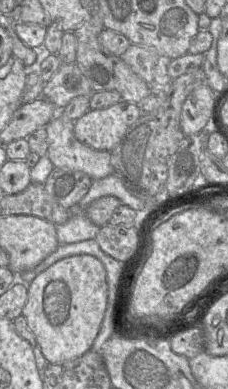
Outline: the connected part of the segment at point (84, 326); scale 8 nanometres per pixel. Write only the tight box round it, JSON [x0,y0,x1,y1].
[22,255,108,364]

